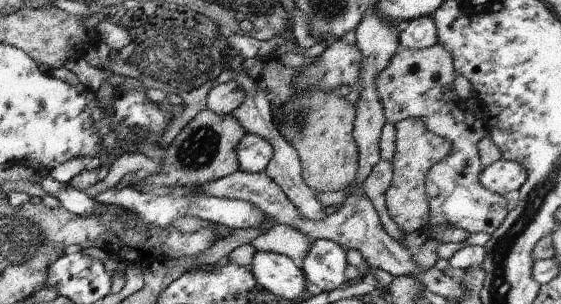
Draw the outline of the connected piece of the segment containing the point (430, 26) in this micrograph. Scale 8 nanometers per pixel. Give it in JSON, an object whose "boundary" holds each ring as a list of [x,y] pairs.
{"boundary":[[[432,16],[415,18],[398,31],[399,50],[419,50],[437,44],[435,24]]]}

